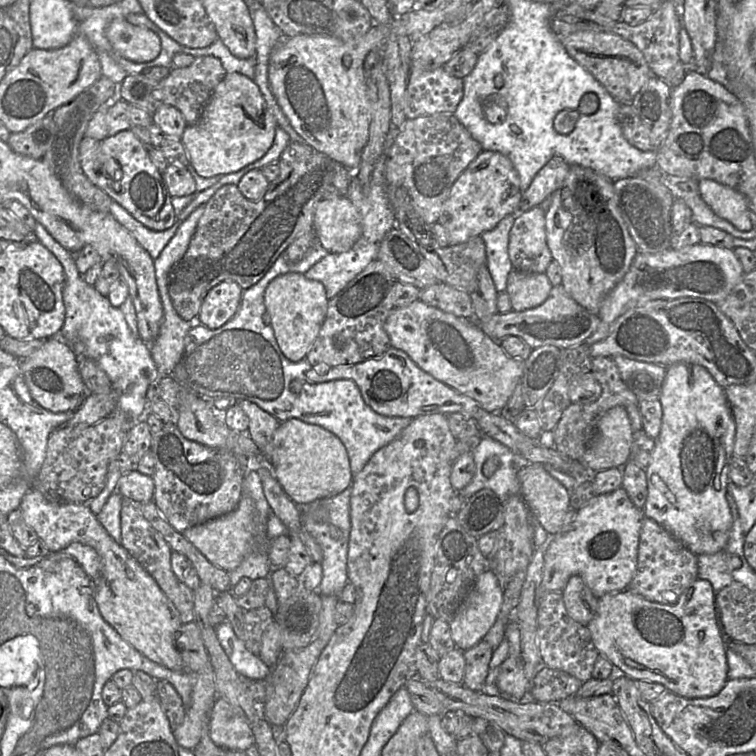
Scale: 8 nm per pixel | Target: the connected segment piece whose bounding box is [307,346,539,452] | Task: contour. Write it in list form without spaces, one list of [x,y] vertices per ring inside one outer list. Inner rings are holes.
[[[392,346],[378,357],[352,366],[330,367],[325,374],[318,373],[313,367],[307,373],[307,378],[313,383],[340,379],[354,381],[365,403],[383,416],[415,418],[426,414],[460,413],[476,421],[482,436],[493,438],[514,452],[539,445],[538,439],[534,440],[522,434],[515,424],[505,420],[500,413],[485,411],[478,402],[435,379],[423,371],[404,351]]]

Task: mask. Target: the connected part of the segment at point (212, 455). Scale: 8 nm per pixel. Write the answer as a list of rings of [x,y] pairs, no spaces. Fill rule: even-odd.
[[[165,423],[163,428],[152,434],[150,449],[156,459],[154,502],[169,524],[182,533],[187,528],[232,512],[243,495],[243,479],[247,471],[239,464],[235,454],[225,449],[213,449],[198,442],[188,440],[175,423]]]

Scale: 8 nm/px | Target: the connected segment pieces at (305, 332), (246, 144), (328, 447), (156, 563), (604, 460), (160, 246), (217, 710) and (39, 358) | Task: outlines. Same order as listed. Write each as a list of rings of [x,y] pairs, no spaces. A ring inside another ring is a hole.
[[[283,274],[269,283],[264,292],[266,314],[270,317],[276,341],[288,360],[298,362],[306,358],[326,317],[328,302],[324,285],[307,279],[304,274]]]
[[[226,73],[206,103],[199,120],[187,125],[181,141],[189,163],[205,178],[237,172],[260,159],[271,147],[277,123],[259,87],[241,73]]]
[[[296,418],[280,422],[273,436],[270,464],[283,490],[295,504],[336,496],[353,481],[349,456],[340,439],[321,426]]]
[[[127,499],[123,500],[121,508],[121,534],[120,544],[155,579],[178,610],[182,624],[193,622],[195,618],[194,591],[182,583],[173,572],[171,566],[173,550],[163,536],[143,516],[139,505]]]
[[[611,408],[598,422],[582,463],[591,472],[623,468],[630,458],[633,431],[626,409]]]
[[[114,200],[110,205],[110,213],[133,235],[153,260],[160,255],[181,224],[181,221],[177,219],[172,227],[164,231],[151,230],[137,221],[126,209]]]
[[[220,697],[210,712],[209,735],[217,746],[228,750],[243,751],[255,744],[252,727]]]
[[[58,336],[46,339],[37,351],[21,359],[21,367],[32,398],[51,412],[76,411],[90,393],[81,378],[77,356]]]

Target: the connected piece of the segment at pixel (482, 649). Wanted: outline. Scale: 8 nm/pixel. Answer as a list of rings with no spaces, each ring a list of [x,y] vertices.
[[[483,640],[464,651],[465,671],[462,683],[466,688],[476,692],[481,691],[490,673],[489,663],[493,651]]]

